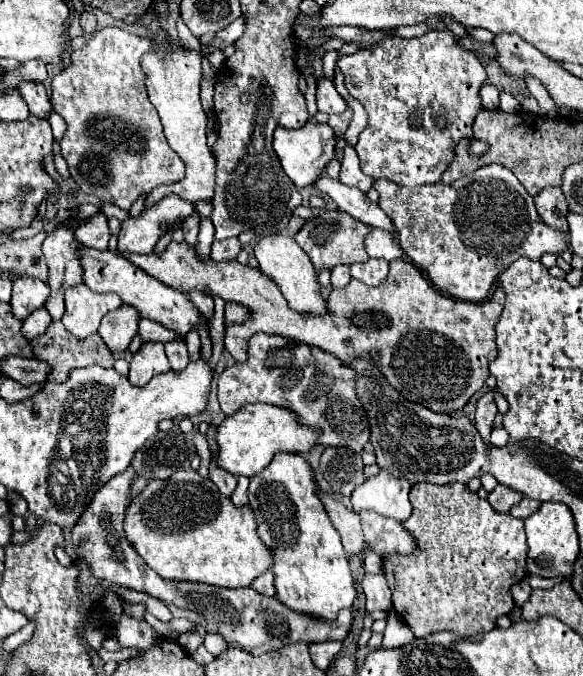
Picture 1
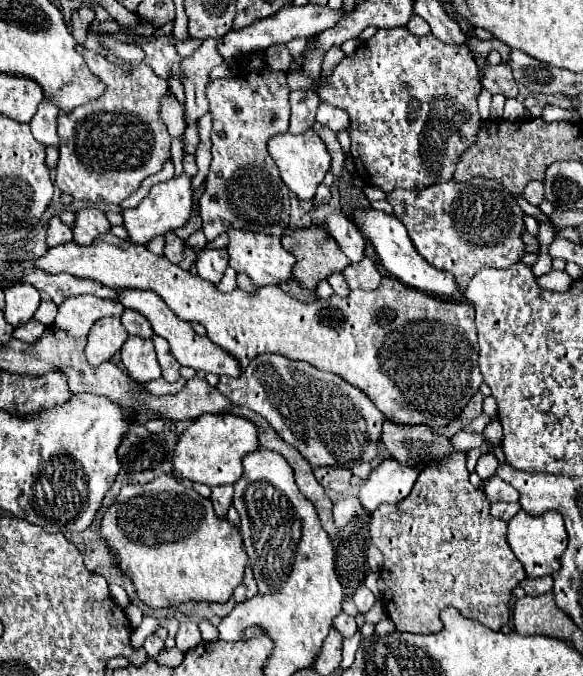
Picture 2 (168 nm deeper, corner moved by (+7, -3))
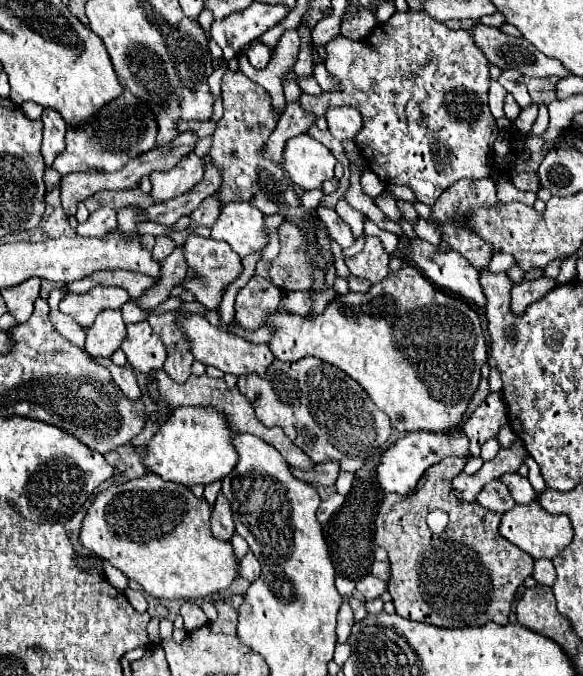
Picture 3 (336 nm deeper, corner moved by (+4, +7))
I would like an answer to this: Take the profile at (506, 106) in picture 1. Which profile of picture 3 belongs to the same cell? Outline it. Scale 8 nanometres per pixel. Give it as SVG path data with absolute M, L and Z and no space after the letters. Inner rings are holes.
M491 80L491 88L489 88L489 108L495 120L503 118L503 98L507 96L507 90L497 82Z

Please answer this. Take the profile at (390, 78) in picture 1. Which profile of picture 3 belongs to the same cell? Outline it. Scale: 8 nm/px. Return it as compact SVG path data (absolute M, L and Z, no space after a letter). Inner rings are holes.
M395 12L387 22L377 24L363 40L347 40L345 36L337 36L331 42L325 44L327 48L327 60L325 60L325 68L331 74L331 78L335 78L339 82L339 90L329 90L329 92L321 92L319 96L311 96L311 94L301 94L301 104L303 108L307 108L309 112L315 112L315 116L323 116L325 110L329 106L353 106L361 112L363 116L363 128L357 132L355 136L355 144L359 146L363 158L365 158L365 166L375 172L379 176L379 180L383 184L401 184L401 186L409 186L417 200L423 204L433 206L435 200L441 196L441 192L445 188L449 188L451 184L455 184L461 178L485 178L491 172L491 162L493 162L493 142L497 138L497 124L495 118L489 112L487 106L487 92L489 92L489 62L483 56L483 52L475 46L473 38L469 32L465 30L449 30L443 22L437 22L433 18L429 18L425 12Z

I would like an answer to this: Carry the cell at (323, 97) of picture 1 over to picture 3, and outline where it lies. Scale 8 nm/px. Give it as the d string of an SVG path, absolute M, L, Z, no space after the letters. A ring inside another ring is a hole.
M351 106L329 108L327 114L325 114L325 118L327 118L327 122L329 122L329 132L331 132L337 140L353 138L355 132L359 132L359 128L363 126L361 114L357 112L357 108L351 108Z

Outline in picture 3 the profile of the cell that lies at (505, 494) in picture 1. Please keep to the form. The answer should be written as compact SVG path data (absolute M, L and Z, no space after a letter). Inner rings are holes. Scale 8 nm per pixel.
M503 474L499 480L509 488L511 496L517 504L527 504L527 502L535 500L535 490L533 490L529 478L519 476L519 474Z

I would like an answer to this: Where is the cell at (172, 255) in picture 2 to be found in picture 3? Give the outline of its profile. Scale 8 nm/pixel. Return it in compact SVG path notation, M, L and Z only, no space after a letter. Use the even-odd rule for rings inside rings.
M157 236L157 244L153 248L153 256L157 256L159 262L163 262L171 252L175 250L175 242L167 236Z

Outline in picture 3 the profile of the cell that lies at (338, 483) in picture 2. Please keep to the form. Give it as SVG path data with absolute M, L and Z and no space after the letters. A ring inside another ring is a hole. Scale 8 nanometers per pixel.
M331 460L331 462L323 462L323 464L315 464L313 470L309 472L301 472L291 468L293 474L303 480L303 482L311 482L311 484L323 484L323 486L333 486L337 476L339 476L339 460Z

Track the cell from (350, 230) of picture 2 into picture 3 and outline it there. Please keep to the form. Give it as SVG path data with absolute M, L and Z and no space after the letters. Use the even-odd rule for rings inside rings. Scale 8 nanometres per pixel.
M319 206L319 208L317 208L317 216L319 216L319 220L325 222L325 226L327 226L329 232L331 232L331 238L333 238L341 248L351 248L351 246L355 244L355 236L353 236L353 232L351 232L349 224L343 222L333 208Z

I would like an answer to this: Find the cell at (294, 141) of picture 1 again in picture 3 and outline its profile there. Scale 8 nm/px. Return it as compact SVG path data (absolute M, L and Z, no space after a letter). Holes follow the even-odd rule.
M309 134L295 136L285 144L283 168L293 184L303 190L321 188L325 180L333 178L335 164L337 160L329 148L313 140Z

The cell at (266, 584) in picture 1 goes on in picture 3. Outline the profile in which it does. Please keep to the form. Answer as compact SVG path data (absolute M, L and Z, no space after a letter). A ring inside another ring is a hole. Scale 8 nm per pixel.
M247 552L245 558L239 562L239 576L249 582L255 582L259 578L259 572L261 572L259 562L255 560L255 556L251 552Z

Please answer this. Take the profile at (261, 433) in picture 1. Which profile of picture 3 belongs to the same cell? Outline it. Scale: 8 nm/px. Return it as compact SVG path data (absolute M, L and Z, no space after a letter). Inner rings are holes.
M183 406L173 410L171 418L159 428L159 434L147 446L145 464L163 480L177 484L211 484L223 480L237 464L239 456L233 446L235 432L227 424L227 416L211 406Z

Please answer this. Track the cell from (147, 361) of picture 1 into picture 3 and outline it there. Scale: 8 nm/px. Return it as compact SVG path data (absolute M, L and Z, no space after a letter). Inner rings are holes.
M147 320L137 324L127 324L127 336L121 342L121 348L127 356L127 362L135 370L145 374L153 368L163 368L167 358L161 338L151 330Z

